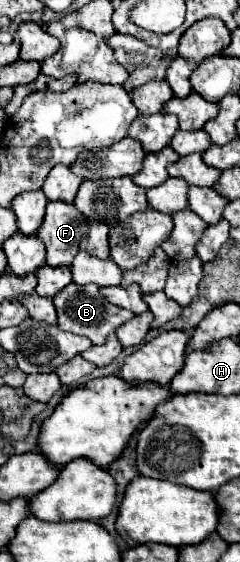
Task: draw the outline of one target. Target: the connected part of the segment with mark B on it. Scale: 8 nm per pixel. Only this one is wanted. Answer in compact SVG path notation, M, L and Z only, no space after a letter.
M70 283L66 289L62 289L60 293L54 295L54 307L58 311L58 327L62 331L70 331L70 333L76 333L76 335L84 335L88 337L94 345L102 345L108 337L108 333L116 331L122 323L126 323L128 319L134 317L132 311L126 311L122 307L116 307L112 303L108 303L100 291L100 287L96 285L86 285L86 287L80 287L80 285L74 285Z

